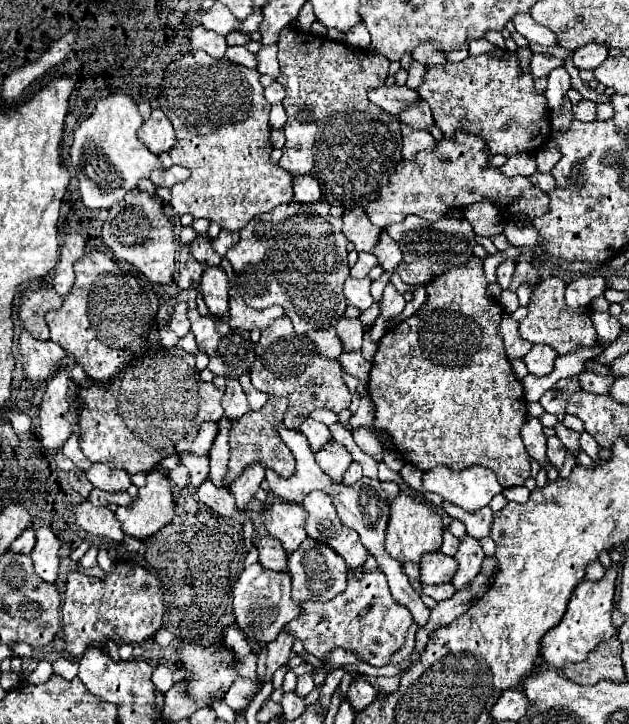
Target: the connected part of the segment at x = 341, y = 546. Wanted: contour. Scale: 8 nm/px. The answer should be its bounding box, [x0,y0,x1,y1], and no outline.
[301,492,369,568]

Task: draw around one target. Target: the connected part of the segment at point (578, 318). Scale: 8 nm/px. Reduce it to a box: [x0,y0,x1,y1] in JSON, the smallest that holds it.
[519,278,599,354]

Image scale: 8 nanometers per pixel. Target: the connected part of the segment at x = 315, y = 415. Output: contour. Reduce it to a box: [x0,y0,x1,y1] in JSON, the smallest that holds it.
[310,409,338,426]

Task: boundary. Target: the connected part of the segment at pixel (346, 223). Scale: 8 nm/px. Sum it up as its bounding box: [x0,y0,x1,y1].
[343,208,381,252]

